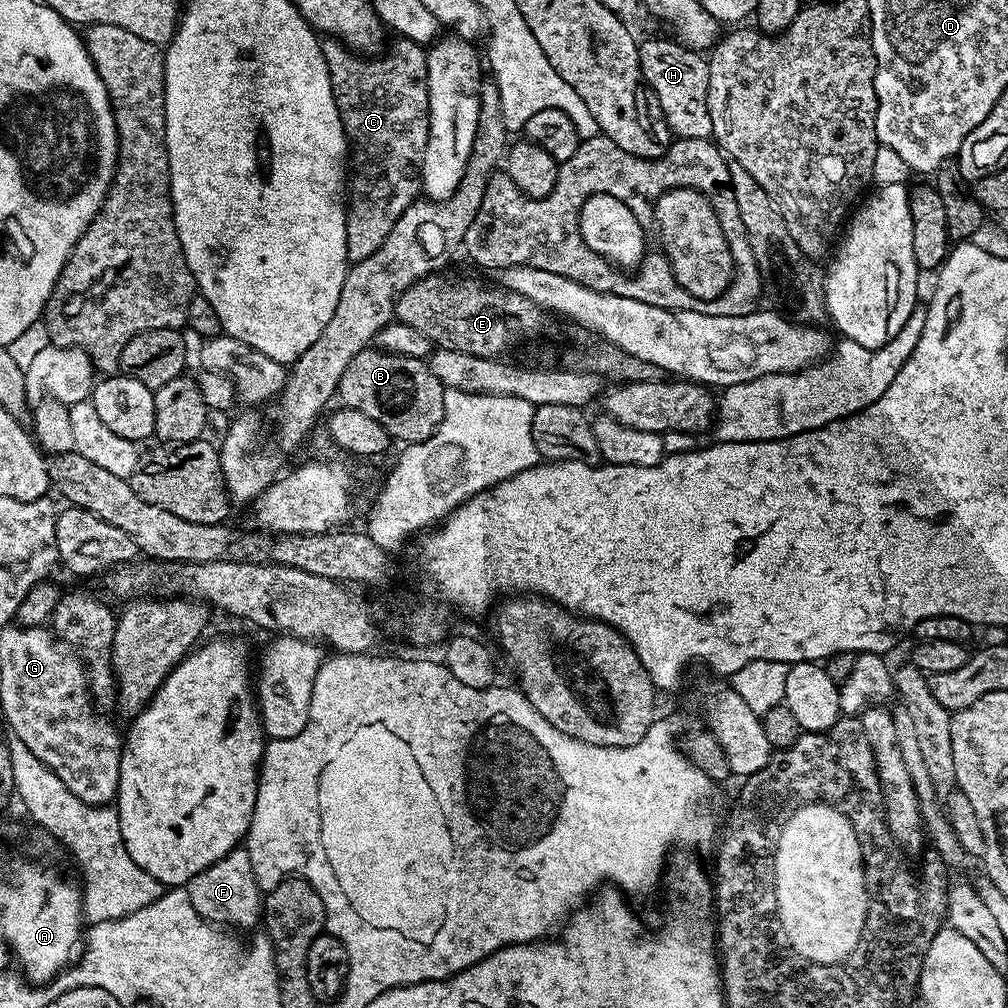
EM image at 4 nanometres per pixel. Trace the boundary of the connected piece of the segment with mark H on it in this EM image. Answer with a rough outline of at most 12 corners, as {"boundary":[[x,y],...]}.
{"boundary":[[639,41],[644,83],[673,137],[707,140],[708,61]]}

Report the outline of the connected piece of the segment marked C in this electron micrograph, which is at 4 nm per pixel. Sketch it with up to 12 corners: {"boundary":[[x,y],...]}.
{"boundary":[[323,41],[348,136],[346,254],[422,192],[428,53]]}

